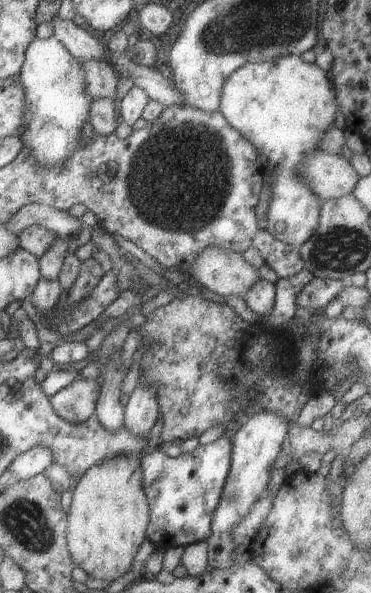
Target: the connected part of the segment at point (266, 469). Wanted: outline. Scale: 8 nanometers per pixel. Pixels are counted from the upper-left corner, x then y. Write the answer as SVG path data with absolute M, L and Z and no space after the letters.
M263 410L244 419L233 426L234 434L231 439L231 459L228 474L218 498L218 504L214 506L214 512L210 516L210 536L206 538L207 564L215 569L228 568L232 565L232 554L236 544L230 540L230 528L236 526L266 493L270 470L274 466L274 460L280 449L285 446L284 440L289 436L288 424L280 414Z

